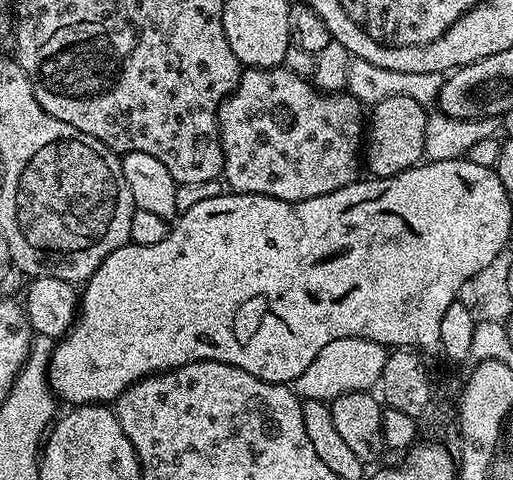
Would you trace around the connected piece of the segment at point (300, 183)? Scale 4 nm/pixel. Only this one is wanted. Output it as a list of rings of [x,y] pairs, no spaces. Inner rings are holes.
[[[249,67],[241,70],[238,85],[224,98],[218,113],[220,122],[220,144],[224,154],[223,182],[229,183],[231,190],[237,195],[269,195],[282,201],[297,203],[310,197],[322,197],[326,193],[334,193],[334,189],[342,189],[355,183],[362,175],[362,140],[366,135],[365,108],[352,95],[347,93],[325,93],[313,85],[305,76],[294,73],[289,67]]]

